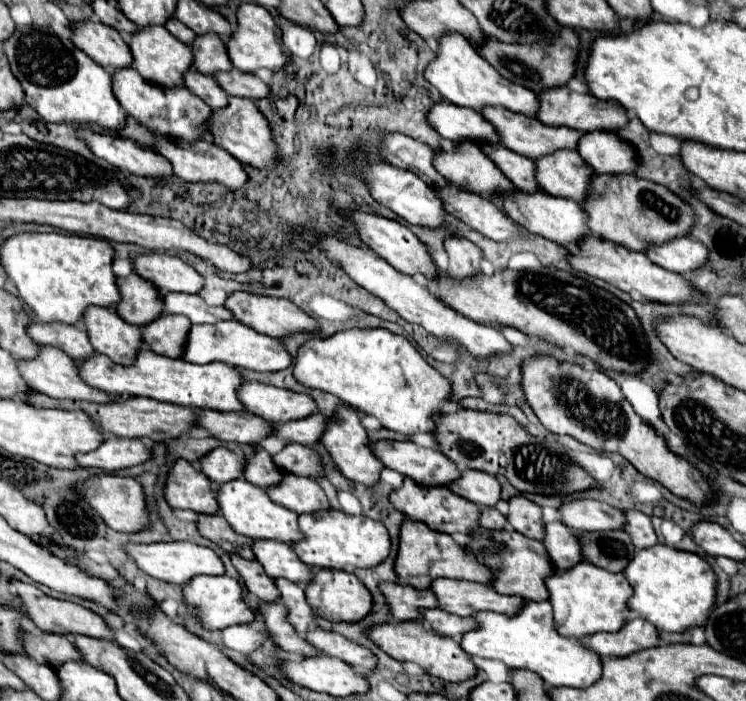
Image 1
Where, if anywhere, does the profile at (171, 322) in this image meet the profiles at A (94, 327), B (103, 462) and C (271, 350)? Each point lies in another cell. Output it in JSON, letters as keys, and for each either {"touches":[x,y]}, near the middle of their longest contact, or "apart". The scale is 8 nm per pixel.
{"A":{"touches":[141,337]},"B":"apart","C":{"touches":[185,342]}}

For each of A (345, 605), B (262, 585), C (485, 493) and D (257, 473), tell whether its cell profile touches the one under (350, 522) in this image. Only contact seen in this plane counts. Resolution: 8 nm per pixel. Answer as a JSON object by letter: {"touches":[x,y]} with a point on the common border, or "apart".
{"A":{"touches":[338,569]},"B":"apart","C":"apart","D":"apart"}

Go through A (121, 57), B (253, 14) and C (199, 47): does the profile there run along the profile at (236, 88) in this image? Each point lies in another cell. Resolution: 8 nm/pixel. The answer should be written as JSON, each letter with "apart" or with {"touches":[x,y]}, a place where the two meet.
{"A":"apart","B":{"touches":[243,71]},"C":{"touches":[222,70]}}

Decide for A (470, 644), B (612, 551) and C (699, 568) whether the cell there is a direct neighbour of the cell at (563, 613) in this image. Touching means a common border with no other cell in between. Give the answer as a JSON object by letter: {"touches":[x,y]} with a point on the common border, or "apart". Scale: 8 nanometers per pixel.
{"A":{"touches":[556,628]},"B":{"touches":[601,567]},"C":{"touches":[632,589]}}

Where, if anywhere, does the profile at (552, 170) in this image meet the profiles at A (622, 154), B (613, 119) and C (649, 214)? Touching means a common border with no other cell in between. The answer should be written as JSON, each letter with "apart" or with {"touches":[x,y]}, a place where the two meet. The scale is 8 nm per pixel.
{"A":{"touches":[584,160]},"B":"apart","C":{"touches":[589,189]}}

